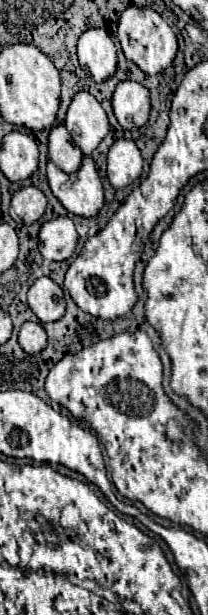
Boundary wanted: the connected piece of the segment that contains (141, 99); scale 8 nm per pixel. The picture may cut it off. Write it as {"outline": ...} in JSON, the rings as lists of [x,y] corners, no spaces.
{"outline":[[[120,82],[112,96],[112,106],[116,120],[124,130],[140,128],[150,116],[150,92],[138,82]]]}

